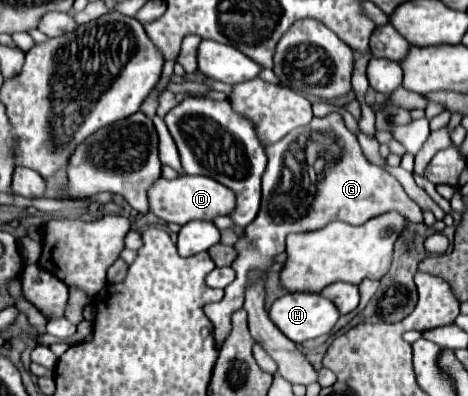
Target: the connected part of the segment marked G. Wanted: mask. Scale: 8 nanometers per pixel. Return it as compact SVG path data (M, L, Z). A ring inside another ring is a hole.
M330 112L324 118L312 118L310 124L296 128L280 142L268 146L266 158L266 172L262 174L262 208L252 224L246 226L244 238L240 238L236 244L238 258L232 264L236 278L226 286L226 294L220 302L204 306L204 314L214 324L216 350L222 348L226 336L230 334L232 312L244 304L248 272L252 268L266 272L272 264L272 258L284 252L284 240L290 232L324 228L334 220L360 226L366 220L386 212L398 212L410 222L422 222L420 206L404 192L392 174L364 158L356 136L346 128L338 112ZM320 150L328 152L332 160L320 160Z

